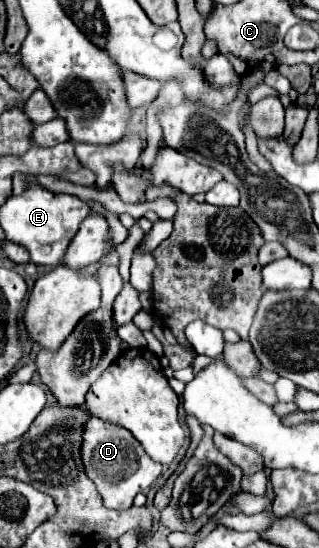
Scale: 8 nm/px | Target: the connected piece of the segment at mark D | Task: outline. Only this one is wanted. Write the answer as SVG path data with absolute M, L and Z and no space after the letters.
M90 417L82 431L82 447L80 447L82 463L86 475L94 481L98 493L102 495L102 501L108 509L124 511L132 507L132 501L136 493L148 493L150 485L160 477L162 465L148 457L148 453L132 439L124 427L114 423L104 423L102 419Z

